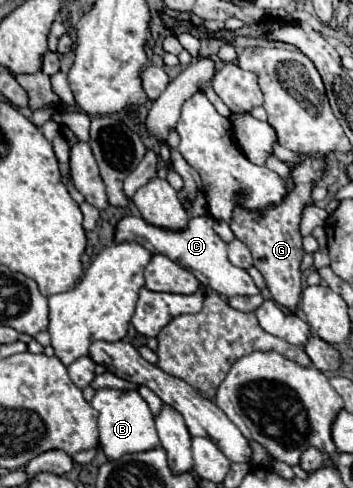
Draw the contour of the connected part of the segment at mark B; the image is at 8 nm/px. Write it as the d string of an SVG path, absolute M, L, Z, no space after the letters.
M98 389L92 407L98 415L98 431L100 431L100 447L104 449L108 459L118 459L124 453L138 453L161 446L154 429L154 415L148 403L140 397L136 389L118 391L118 389Z

